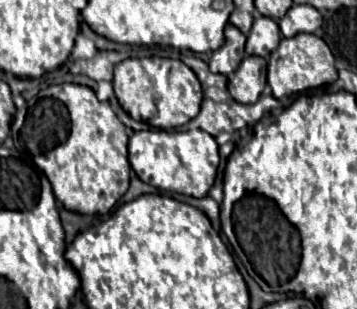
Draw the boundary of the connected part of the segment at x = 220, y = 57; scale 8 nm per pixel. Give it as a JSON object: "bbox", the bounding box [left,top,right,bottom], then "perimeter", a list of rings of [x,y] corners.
{"bbox":[208,24,246,74],"perimeter":[[[228,24],[224,30],[224,44],[212,54],[208,62],[210,72],[218,72],[218,74],[234,72],[240,60],[244,58],[244,44],[246,44],[246,36],[238,32],[238,28],[234,28],[232,24]]]}

